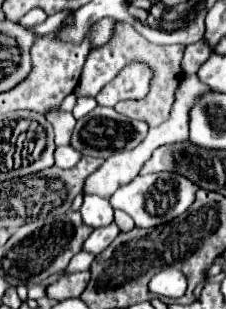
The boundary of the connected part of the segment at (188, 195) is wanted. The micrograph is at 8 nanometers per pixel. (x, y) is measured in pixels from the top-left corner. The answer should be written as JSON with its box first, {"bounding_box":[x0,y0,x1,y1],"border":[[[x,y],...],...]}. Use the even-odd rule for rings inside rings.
{"bounding_box":[110,173,198,227],"border":[[[156,173],[150,177],[136,177],[132,183],[124,185],[124,189],[118,189],[110,197],[110,203],[114,209],[128,213],[134,219],[136,227],[156,227],[182,215],[194,201],[196,191],[198,185],[186,177],[180,177],[178,173]]]}

